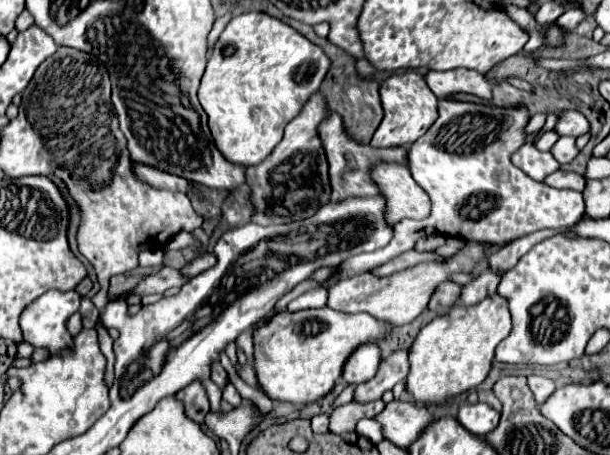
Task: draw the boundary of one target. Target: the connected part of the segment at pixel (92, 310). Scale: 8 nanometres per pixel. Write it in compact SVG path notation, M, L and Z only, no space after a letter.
M83 298L81 300L79 312L83 316L83 326L85 328L95 328L95 324L97 324L97 308L93 306L93 302L89 298Z

